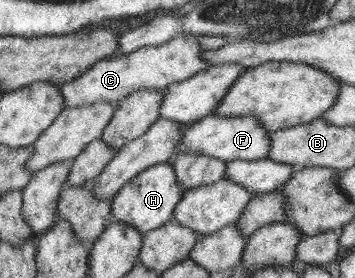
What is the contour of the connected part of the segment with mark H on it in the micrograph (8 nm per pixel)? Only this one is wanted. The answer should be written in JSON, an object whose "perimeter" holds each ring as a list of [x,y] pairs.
{"perimeter":[[[160,163],[133,177],[112,200],[112,216],[114,220],[127,223],[137,228],[141,234],[159,229],[160,226],[173,220],[176,206],[187,192],[176,177],[176,169],[171,163]]]}

